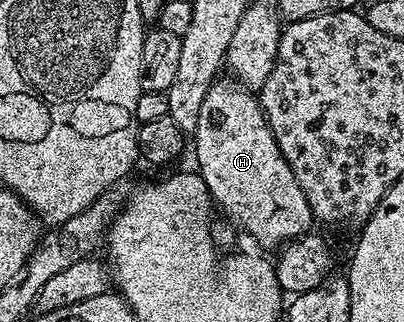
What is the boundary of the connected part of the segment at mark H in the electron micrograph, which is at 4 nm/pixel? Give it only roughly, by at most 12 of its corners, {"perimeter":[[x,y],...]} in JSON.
{"perimeter":[[216,80],[193,134],[212,202],[257,244],[312,232],[258,96]]}

